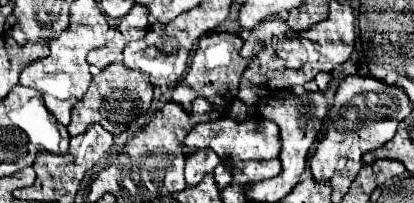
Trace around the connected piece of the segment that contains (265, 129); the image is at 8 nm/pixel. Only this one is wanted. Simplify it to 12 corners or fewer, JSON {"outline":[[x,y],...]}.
{"outline":[[262,113],[198,123],[184,157],[214,149],[222,163],[276,159],[278,125]]}

